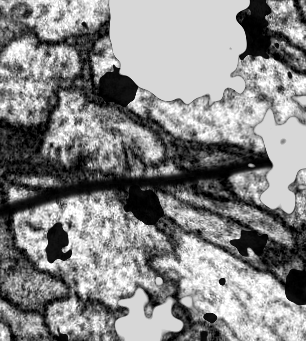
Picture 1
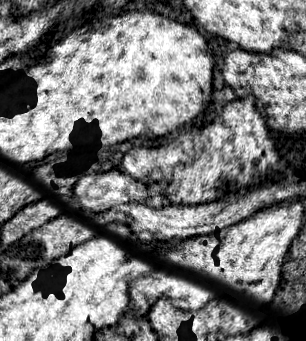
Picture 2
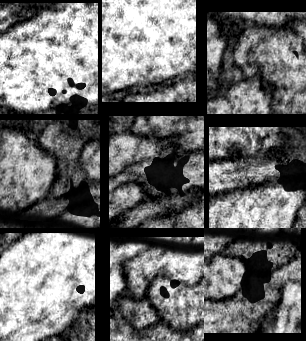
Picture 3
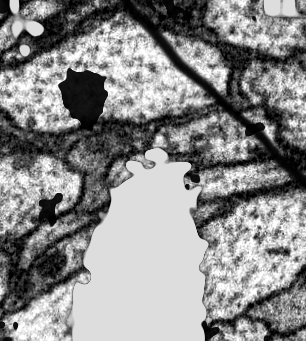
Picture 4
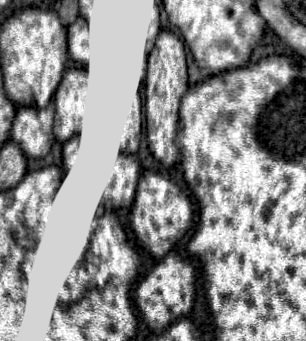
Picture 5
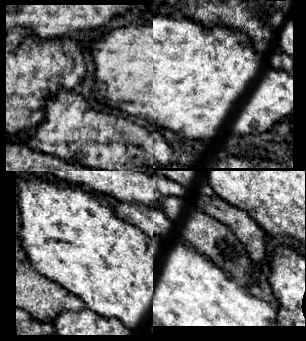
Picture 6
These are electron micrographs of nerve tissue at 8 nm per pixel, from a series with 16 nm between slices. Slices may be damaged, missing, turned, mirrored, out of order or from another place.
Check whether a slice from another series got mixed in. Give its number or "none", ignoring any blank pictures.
5

